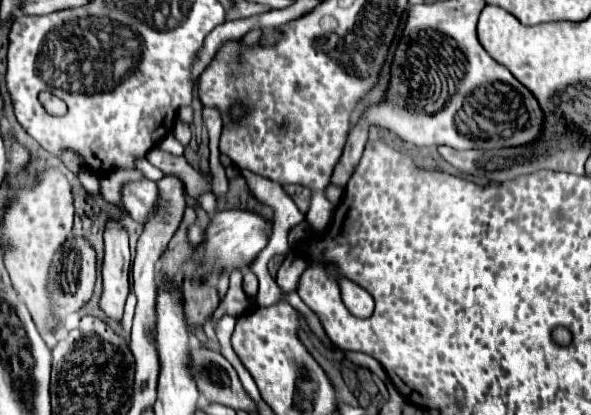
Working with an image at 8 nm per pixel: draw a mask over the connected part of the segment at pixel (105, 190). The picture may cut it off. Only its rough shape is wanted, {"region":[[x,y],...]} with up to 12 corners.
{"region":[[115,170],[101,176],[101,194],[123,208],[123,186],[143,180],[141,170]]}

